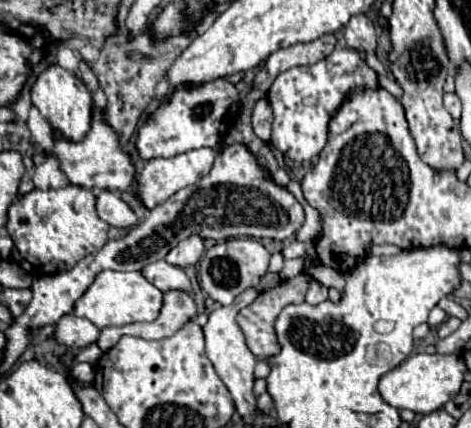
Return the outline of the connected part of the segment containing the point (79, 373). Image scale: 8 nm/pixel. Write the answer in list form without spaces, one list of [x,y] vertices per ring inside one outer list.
[[[74,363],[72,375],[76,381],[86,385],[92,385],[95,377],[94,368],[90,363]]]

